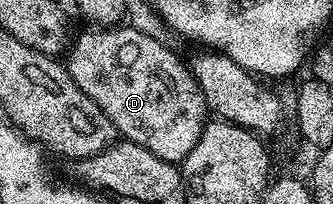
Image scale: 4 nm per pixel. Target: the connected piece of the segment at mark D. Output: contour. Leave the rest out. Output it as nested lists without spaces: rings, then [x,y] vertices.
[[[129,25],[101,26],[96,32],[84,31],[74,39],[67,52],[66,66],[78,89],[82,89],[82,93],[86,93],[86,97],[90,97],[90,101],[110,117],[117,132],[127,142],[150,149],[154,157],[162,157],[162,161],[167,163],[183,163],[190,149],[198,145],[198,137],[202,137],[204,124],[210,115],[202,89],[186,63],[168,48],[167,42],[148,37]]]

